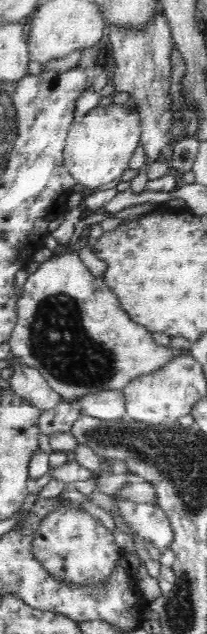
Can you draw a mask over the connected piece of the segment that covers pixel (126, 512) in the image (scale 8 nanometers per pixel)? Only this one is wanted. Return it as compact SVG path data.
M117 498L117 508L132 533L146 544L154 544L160 552L168 550L174 542L174 529L168 515L159 504L148 504Z

